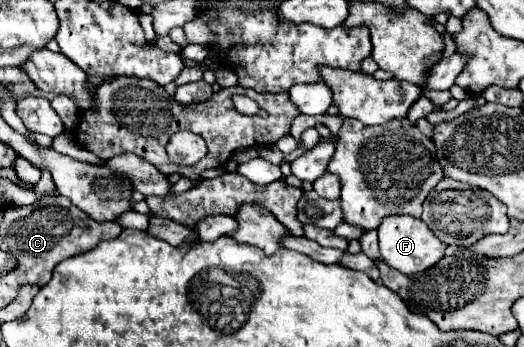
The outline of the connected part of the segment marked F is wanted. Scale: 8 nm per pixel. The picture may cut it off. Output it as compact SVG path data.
M412 216L384 218L378 226L378 238L380 238L382 260L404 274L416 274L434 266L444 256L444 248L446 248L420 218L412 218Z

